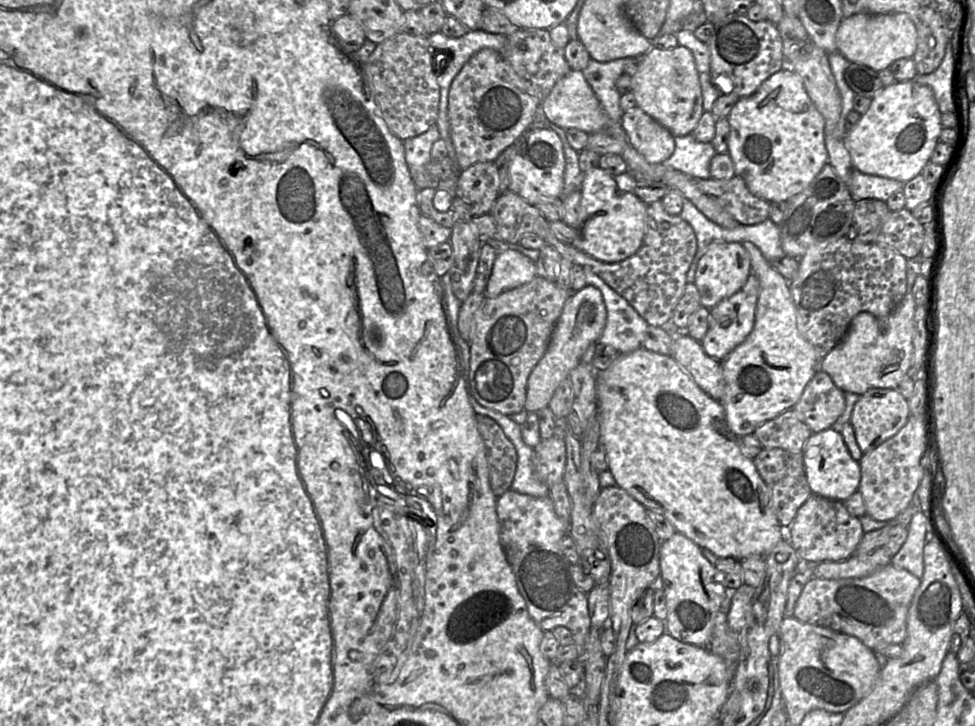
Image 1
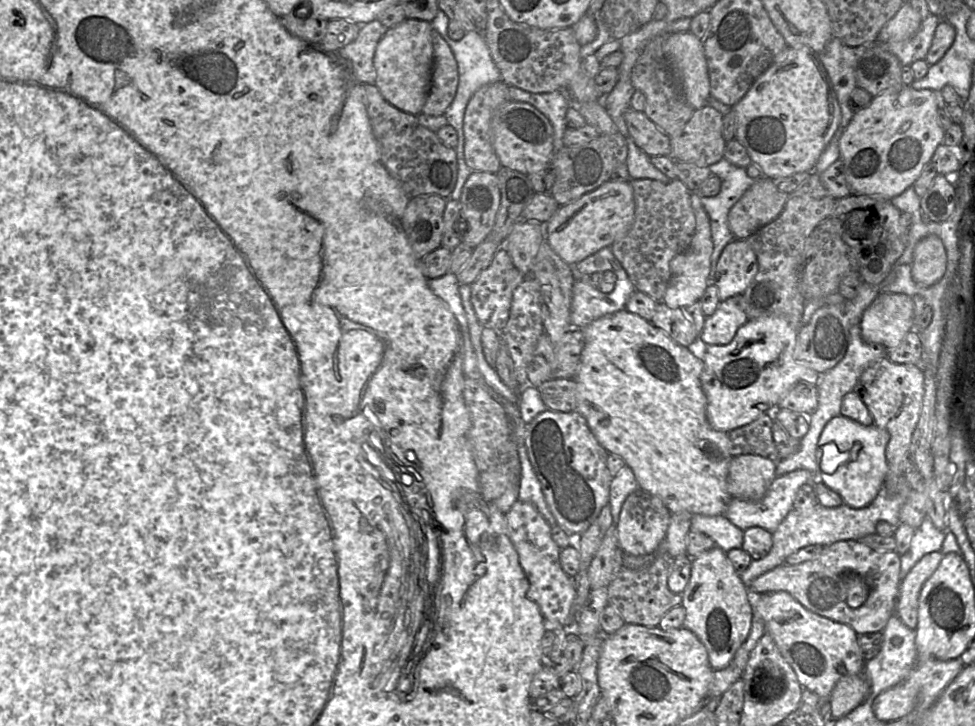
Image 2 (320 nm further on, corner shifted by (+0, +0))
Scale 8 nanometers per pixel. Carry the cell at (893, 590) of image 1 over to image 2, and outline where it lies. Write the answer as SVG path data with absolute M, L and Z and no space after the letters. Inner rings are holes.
M842 540L825 546L815 559L796 565L784 563L754 579L749 585L751 594L785 591L807 610L835 622L847 624L858 634L882 632L893 614L915 630L918 623L918 603L925 582L938 568L944 554L934 551L924 555L900 581L901 561L896 551L878 551L860 540ZM854 572L869 586L869 595L862 606L853 609L847 604L844 575Z

